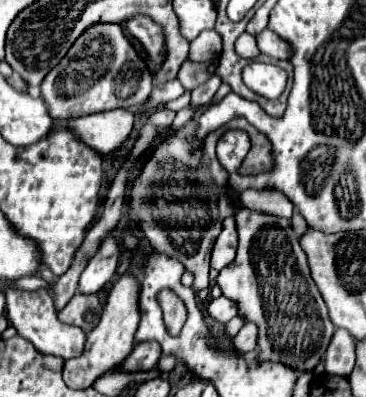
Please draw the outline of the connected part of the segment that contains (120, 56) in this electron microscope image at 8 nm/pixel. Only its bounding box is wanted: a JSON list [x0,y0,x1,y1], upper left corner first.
[41,23,151,121]

